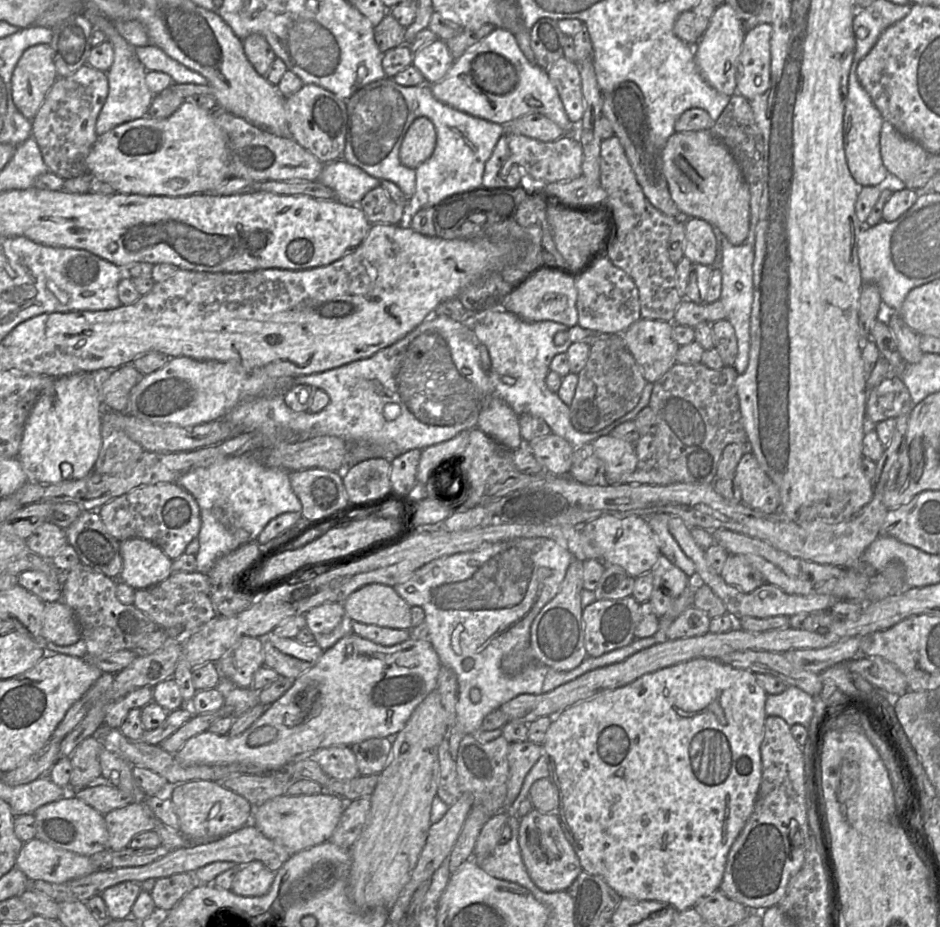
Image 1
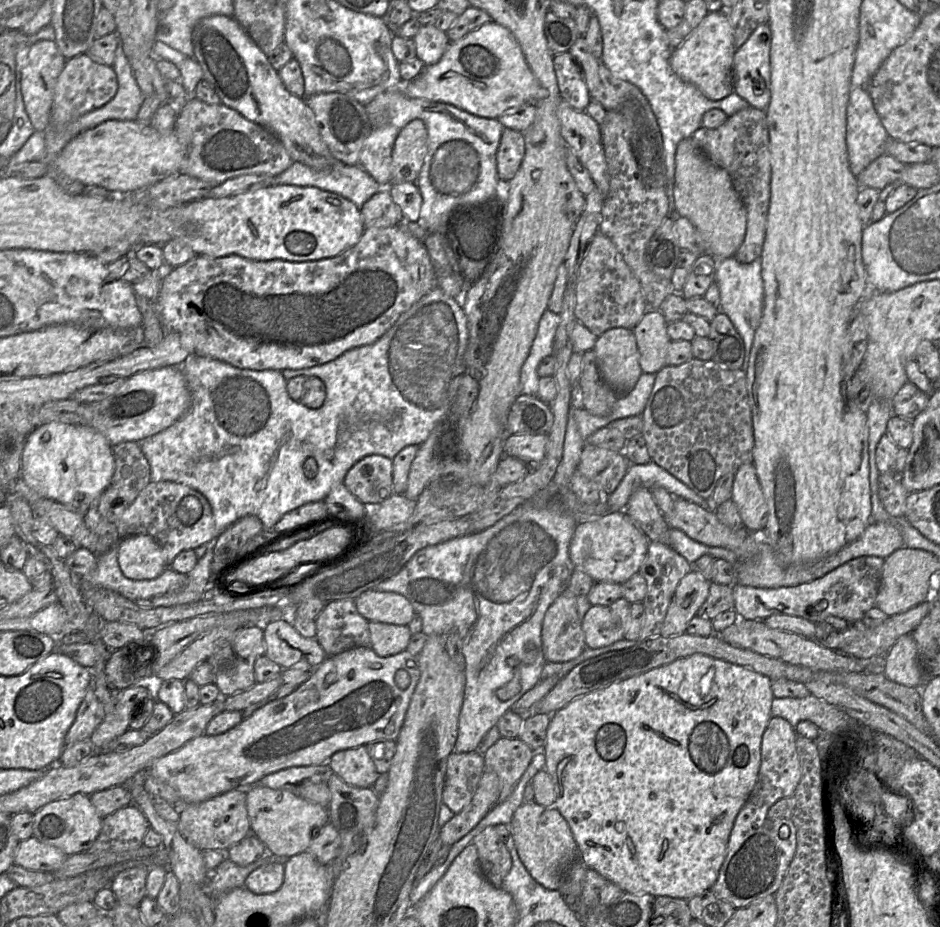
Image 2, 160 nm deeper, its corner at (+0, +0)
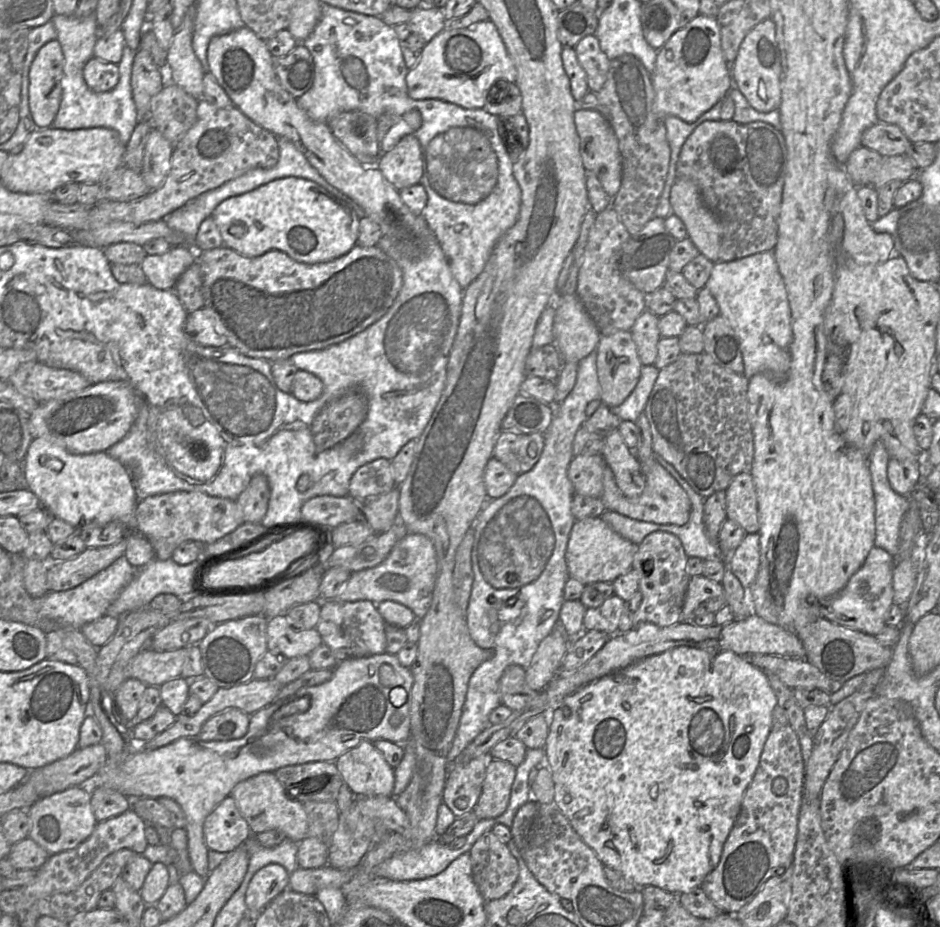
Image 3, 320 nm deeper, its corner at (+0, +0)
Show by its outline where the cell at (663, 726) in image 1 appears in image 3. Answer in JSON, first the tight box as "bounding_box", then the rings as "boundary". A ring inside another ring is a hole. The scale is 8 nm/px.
{"bounding_box":[544,646,777,894],"boundary":[[[679,646],[667,650],[661,654],[653,655],[641,659],[628,665],[625,668],[612,672],[594,682],[591,682],[570,696],[547,715],[550,718],[550,727],[546,744],[544,746],[545,765],[549,768],[554,782],[554,803],[560,809],[562,814],[568,819],[569,823],[581,839],[595,852],[597,858],[604,866],[610,867],[620,872],[626,879],[633,882],[637,887],[655,886],[670,893],[682,894],[700,887],[705,877],[716,868],[719,863],[724,843],[736,821],[740,812],[744,793],[750,785],[757,767],[760,762],[760,756],[764,744],[773,726],[773,710],[777,706],[777,697],[773,691],[767,674],[761,669],[755,667],[747,657],[738,655],[728,650],[710,650],[700,649],[688,646]]]}

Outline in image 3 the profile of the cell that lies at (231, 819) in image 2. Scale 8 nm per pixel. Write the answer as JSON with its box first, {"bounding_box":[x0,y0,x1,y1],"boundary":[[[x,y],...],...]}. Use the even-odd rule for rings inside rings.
{"bounding_box":[203,796,251,853],"boundary":[[[228,796],[206,817],[203,833],[209,850],[231,853],[251,837],[235,800]]]}

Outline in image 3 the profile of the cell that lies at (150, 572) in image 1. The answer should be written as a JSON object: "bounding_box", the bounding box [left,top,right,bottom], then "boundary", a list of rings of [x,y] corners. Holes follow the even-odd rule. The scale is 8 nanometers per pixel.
{"bounding_box":[23,438,155,568],"boundary":[[[45,438],[32,439],[23,459],[25,488],[40,500],[52,517],[77,529],[104,526],[119,521],[129,527],[125,557],[141,568],[155,558],[155,551],[146,537],[134,530],[134,514],[138,498],[129,469],[106,452],[74,454]]]}

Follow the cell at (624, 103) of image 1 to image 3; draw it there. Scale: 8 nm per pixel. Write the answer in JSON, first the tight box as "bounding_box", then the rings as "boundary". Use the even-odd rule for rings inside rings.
{"bounding_box":[574,34,611,92],"boundary":[[[594,34],[582,38],[574,49],[578,62],[587,74],[589,90],[599,92],[607,80],[611,60],[601,50]]]}

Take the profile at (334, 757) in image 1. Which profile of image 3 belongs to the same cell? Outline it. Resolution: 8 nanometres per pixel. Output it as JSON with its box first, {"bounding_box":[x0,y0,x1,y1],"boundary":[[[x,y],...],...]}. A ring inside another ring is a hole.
{"bounding_box":[335,741,395,797],"boundary":[[[361,741],[341,754],[335,765],[355,796],[392,797],[395,772],[372,741]]]}

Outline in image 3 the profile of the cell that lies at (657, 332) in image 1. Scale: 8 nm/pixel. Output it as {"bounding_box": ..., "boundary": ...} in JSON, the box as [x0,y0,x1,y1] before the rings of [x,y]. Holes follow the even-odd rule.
{"bounding_box":[630,308,661,366],"boundary":[[[646,308],[630,330],[643,366],[653,365],[657,357],[657,346],[661,339],[658,320],[659,317]]]}

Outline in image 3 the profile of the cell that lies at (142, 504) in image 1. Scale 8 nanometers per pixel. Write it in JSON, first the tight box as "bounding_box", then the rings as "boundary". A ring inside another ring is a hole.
{"bounding_box":[134,491,244,560],"boundary":[[[177,491],[153,495],[138,501],[134,530],[148,539],[159,560],[172,558],[174,550],[186,541],[211,544],[231,533],[244,518],[236,500],[209,496],[202,492]]]}

